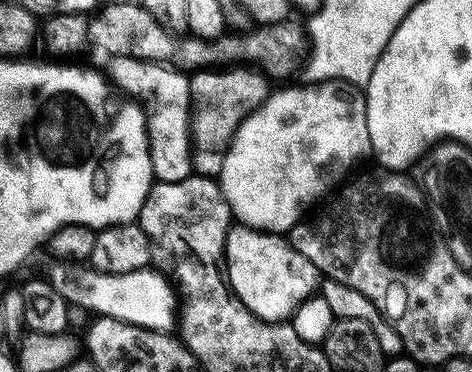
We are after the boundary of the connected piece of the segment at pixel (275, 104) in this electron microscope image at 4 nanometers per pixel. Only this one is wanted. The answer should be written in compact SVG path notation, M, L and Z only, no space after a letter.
M308 82L306 86L272 90L264 103L240 123L231 138L231 147L217 182L231 207L232 216L244 227L272 233L290 232L293 224L304 218L303 210L310 203L318 204L332 188L352 174L350 171L363 158L371 155L364 92L349 82Z

